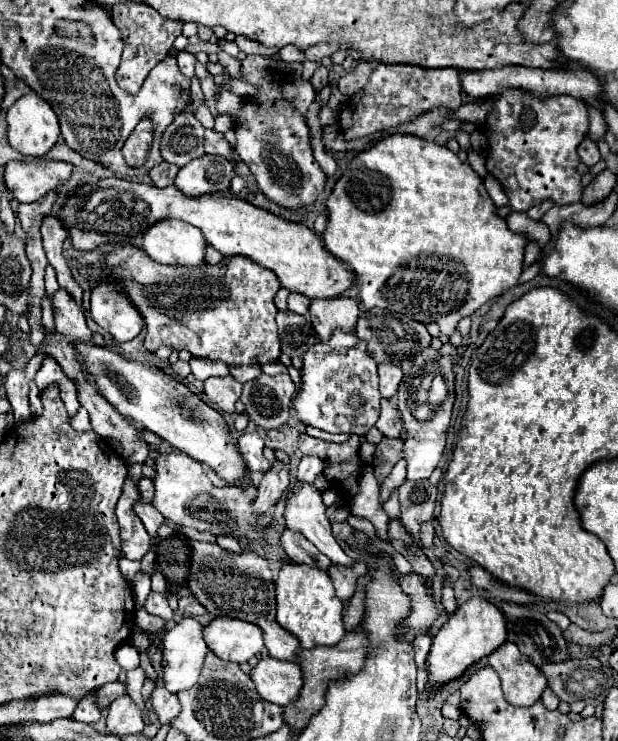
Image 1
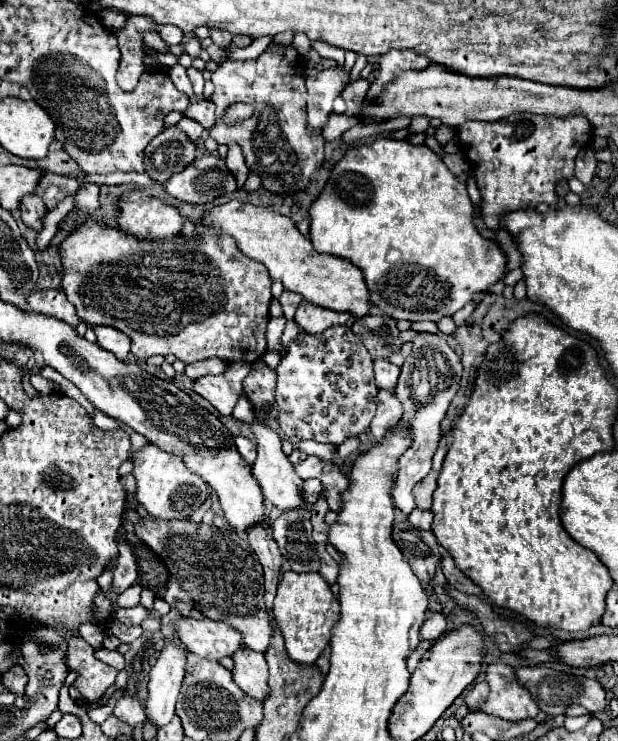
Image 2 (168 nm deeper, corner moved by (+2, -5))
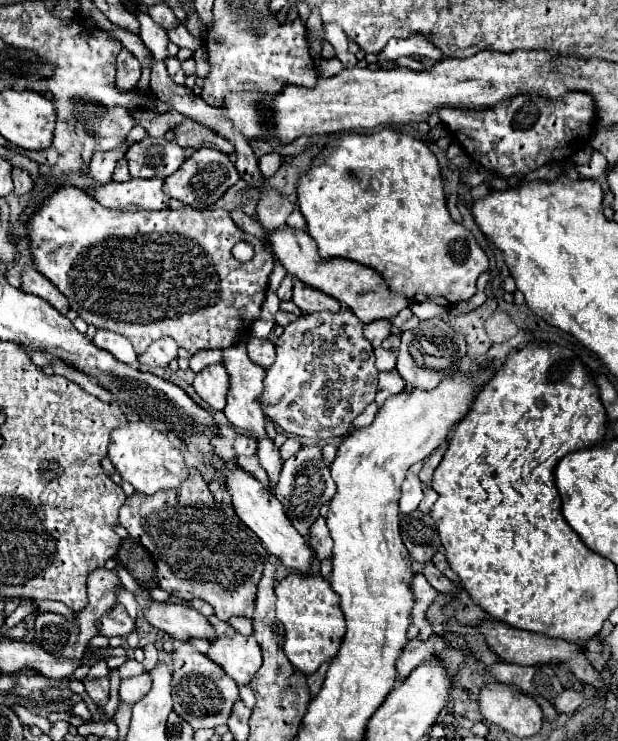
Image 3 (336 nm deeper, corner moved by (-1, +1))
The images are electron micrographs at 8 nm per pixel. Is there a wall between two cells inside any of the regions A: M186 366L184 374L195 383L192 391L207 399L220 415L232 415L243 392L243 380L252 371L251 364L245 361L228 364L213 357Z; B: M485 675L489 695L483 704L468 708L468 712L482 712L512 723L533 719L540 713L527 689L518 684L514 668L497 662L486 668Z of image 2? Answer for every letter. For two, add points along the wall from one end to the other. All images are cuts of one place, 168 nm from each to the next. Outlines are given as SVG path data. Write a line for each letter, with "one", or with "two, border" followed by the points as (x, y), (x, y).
A: two, border (227, 363), (220, 373), (201, 375), (194, 380)
B: one

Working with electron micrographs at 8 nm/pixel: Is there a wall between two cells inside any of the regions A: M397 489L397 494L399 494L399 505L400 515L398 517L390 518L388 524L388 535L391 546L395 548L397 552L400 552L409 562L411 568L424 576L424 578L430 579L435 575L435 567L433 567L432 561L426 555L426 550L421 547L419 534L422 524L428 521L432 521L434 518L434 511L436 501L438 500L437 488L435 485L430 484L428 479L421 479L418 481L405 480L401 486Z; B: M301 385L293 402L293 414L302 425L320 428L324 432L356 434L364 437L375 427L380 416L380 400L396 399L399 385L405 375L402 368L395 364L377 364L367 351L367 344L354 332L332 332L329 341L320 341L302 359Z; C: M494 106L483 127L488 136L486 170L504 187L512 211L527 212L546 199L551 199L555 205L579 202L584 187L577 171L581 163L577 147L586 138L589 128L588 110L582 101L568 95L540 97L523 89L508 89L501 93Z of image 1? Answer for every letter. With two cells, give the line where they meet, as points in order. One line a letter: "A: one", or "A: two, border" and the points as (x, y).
A: two, border (399, 517), (401, 525), (414, 538), (418, 538)
B: two, border (378, 364), (377, 387), (382, 398)
C: one

